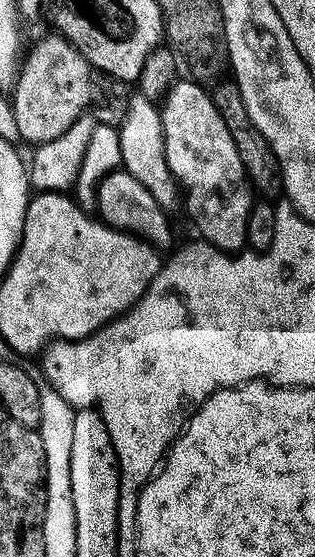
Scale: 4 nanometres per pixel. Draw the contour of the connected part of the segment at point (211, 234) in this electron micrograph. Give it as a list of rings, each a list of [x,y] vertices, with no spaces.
[[[179,78],[160,107],[164,129],[164,153],[178,186],[184,192],[184,207],[209,246],[237,253],[247,246],[246,230],[252,208],[251,184],[236,145],[211,92],[193,78]]]

